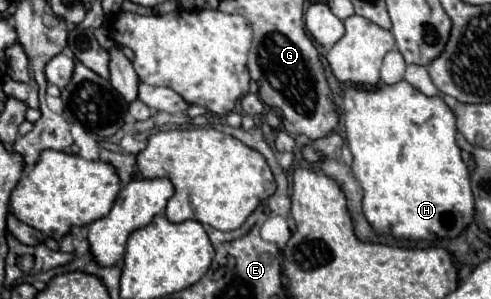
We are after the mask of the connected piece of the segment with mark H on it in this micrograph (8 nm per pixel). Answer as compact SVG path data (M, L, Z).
M406 80L374 90L346 88L344 126L346 144L354 156L352 174L364 188L362 210L374 230L408 240L434 240L456 238L472 222L474 198L468 168L456 144L456 118L440 96L426 96Z

